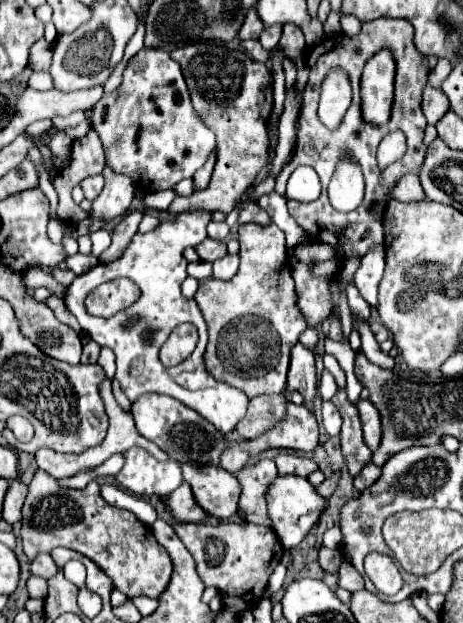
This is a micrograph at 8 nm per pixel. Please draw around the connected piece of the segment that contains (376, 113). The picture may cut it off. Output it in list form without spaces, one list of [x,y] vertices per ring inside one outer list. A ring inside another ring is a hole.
[[[378,51],[364,67],[362,75],[362,119],[374,127],[390,121],[394,97],[396,63],[390,51]]]

